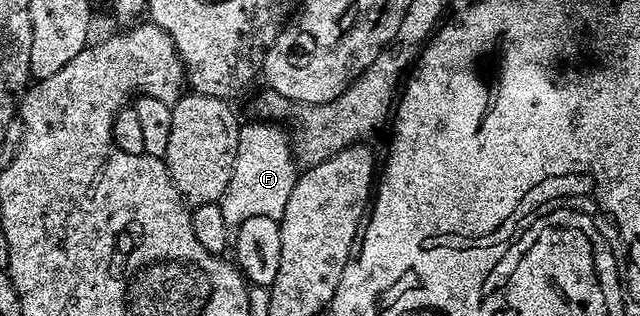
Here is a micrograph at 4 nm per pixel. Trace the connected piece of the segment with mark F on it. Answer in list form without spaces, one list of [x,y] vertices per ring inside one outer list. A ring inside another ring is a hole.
[[[257,122],[241,124],[239,150],[235,150],[235,166],[231,170],[231,182],[219,201],[223,219],[230,230],[236,230],[247,218],[262,216],[280,221],[287,210],[287,198],[299,175],[299,164],[291,143],[291,136],[280,123]]]

